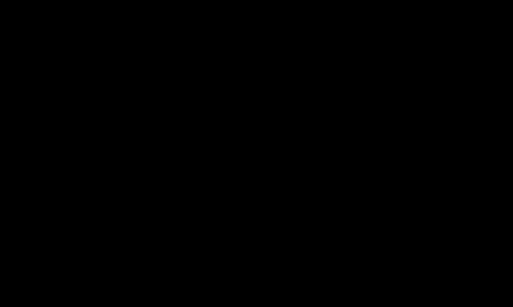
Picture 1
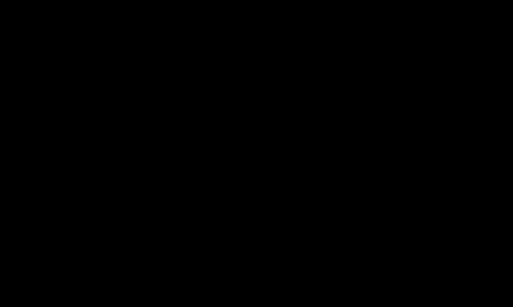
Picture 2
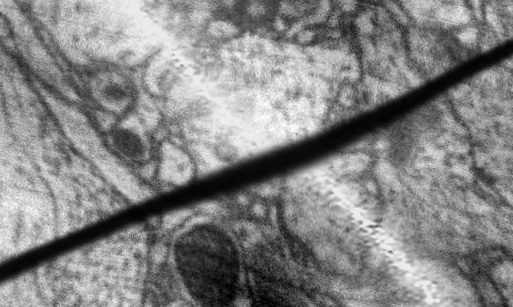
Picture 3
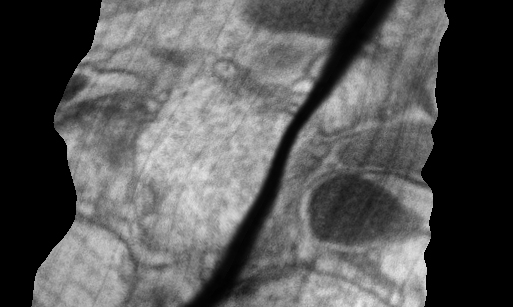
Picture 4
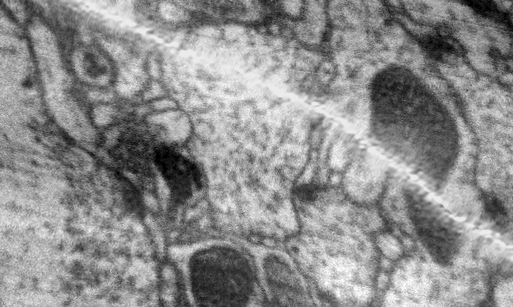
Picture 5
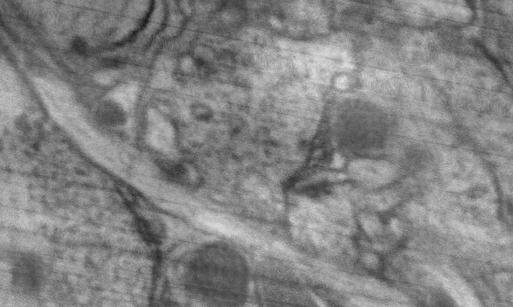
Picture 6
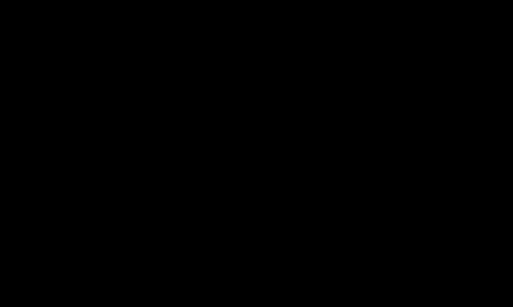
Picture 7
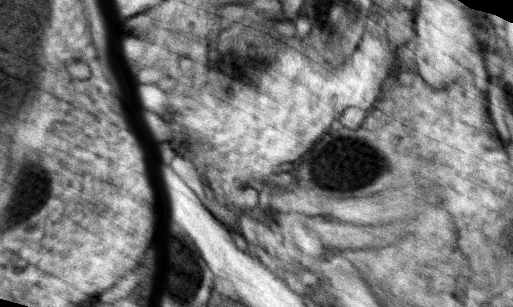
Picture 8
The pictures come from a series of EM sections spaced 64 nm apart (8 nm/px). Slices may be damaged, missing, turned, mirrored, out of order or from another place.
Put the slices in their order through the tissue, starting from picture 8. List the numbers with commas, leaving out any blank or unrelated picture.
8, 6, 3, 4, 5

